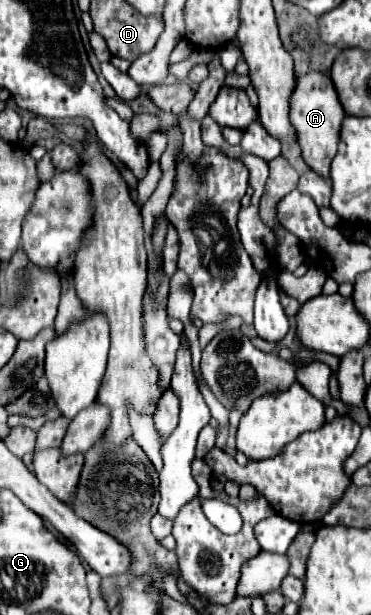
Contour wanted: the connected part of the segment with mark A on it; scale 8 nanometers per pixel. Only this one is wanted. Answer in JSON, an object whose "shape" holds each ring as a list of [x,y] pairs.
{"shape":[[[311,70],[305,76],[299,76],[295,90],[291,92],[291,114],[289,116],[291,116],[291,124],[297,132],[297,142],[301,146],[303,160],[317,174],[329,176],[329,166],[331,166],[331,160],[335,158],[337,146],[339,146],[341,122],[345,118],[343,106],[337,98],[331,78],[323,72],[317,72],[317,70]]]}

